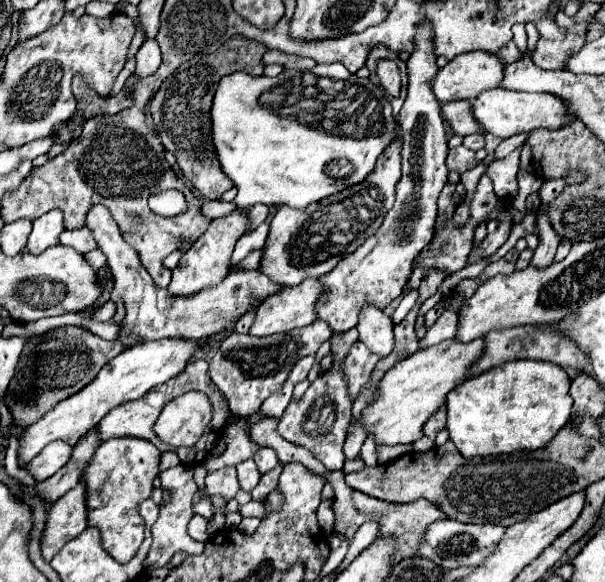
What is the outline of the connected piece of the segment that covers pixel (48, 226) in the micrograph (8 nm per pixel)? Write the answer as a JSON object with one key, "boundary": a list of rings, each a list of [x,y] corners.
{"boundary":[[[50,211],[50,213],[38,217],[34,221],[34,227],[32,227],[32,233],[28,237],[28,245],[24,251],[32,253],[32,255],[40,255],[44,249],[58,245],[60,231],[64,231],[60,211]]]}

